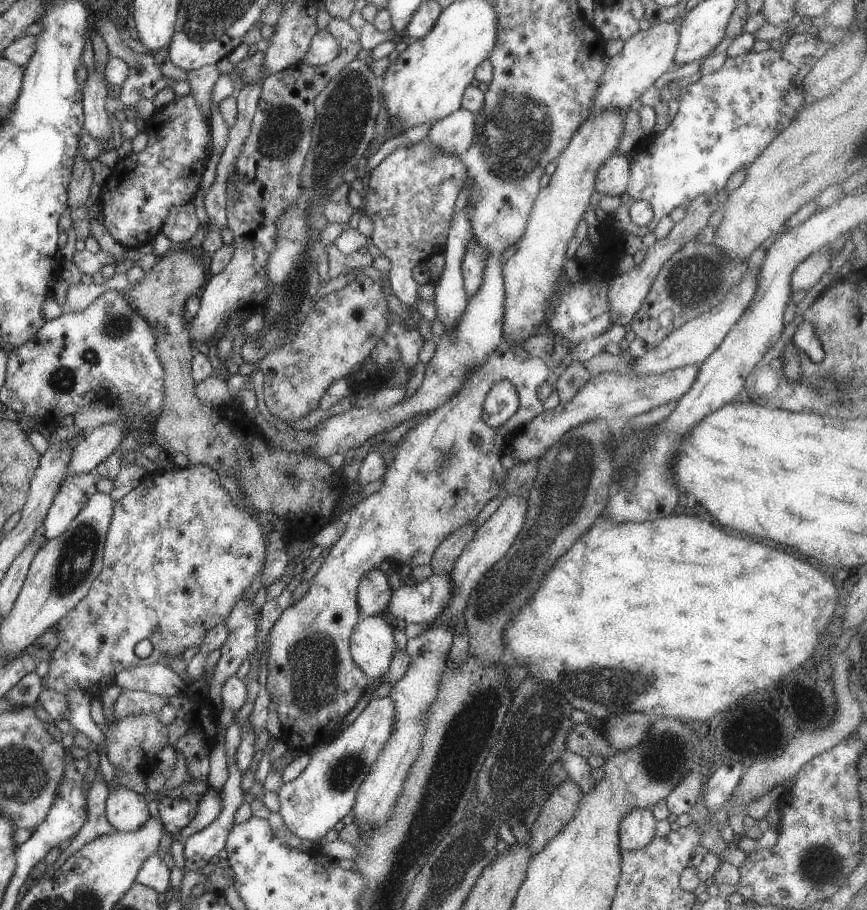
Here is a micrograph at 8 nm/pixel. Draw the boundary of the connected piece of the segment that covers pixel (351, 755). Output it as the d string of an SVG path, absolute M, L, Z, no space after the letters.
M388 696L370 700L352 724L328 743L309 748L309 760L299 775L277 790L279 811L287 830L309 842L319 839L352 810L355 793L370 771L388 736L394 721L393 703Z

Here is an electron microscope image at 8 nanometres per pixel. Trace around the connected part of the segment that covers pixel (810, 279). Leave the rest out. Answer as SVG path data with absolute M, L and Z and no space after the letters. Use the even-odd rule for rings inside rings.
M819 250L806 256L793 269L789 279L790 294L810 289L817 281L824 280L830 265L829 251Z

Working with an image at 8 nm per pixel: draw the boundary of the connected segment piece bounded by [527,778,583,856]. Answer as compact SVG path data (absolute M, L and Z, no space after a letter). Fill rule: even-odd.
M569 778L561 781L545 799L539 814L530 828L529 848L531 856L543 847L567 824L582 799L581 789Z

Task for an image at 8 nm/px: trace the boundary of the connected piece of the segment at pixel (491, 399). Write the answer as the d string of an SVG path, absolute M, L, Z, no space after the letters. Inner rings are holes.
M508 380L495 383L481 405L481 418L491 428L501 426L518 407L518 396Z

